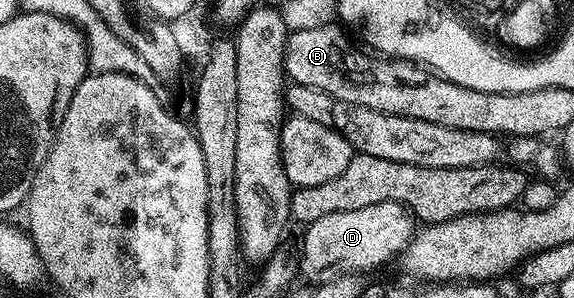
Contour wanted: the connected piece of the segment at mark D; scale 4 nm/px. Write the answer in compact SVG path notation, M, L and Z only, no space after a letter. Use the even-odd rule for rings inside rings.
M382 201L381 203L373 203L371 207L360 207L357 211L333 211L333 215L321 215L321 219L310 222L306 226L307 234L304 235L303 241L301 240L301 269L304 274L306 273L327 273L330 269L343 269L339 271L351 271L347 269L373 269L377 265L383 264L389 260L391 256L400 254L411 242L411 238L417 229L417 221L407 206L402 205L397 201Z

